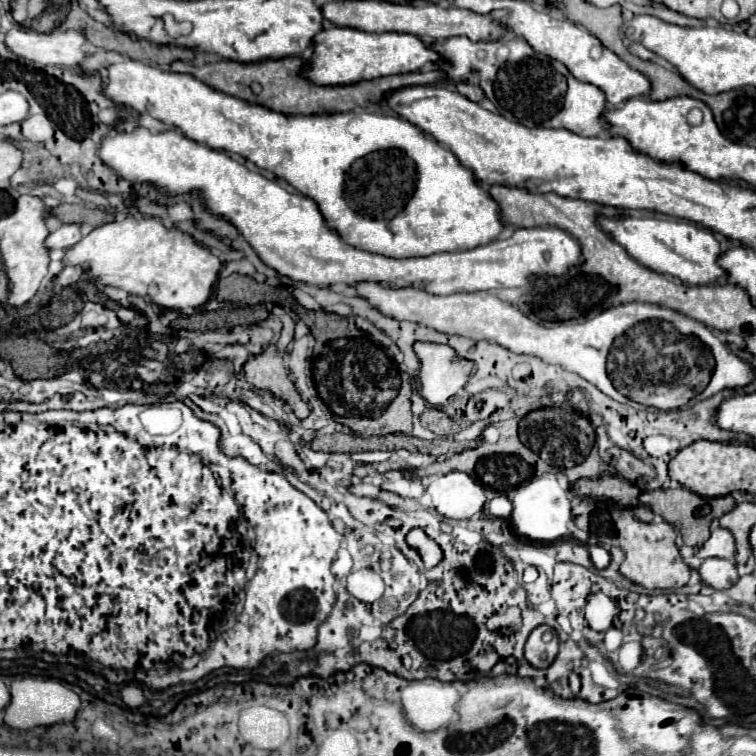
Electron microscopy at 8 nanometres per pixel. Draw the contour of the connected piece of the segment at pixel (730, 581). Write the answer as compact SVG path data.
M718 557L706 559L700 565L698 573L704 579L704 583L712 585L714 589L728 589L738 581L738 567L728 559L718 559Z

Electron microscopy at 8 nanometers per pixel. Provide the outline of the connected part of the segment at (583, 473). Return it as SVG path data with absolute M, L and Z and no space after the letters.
M594 451L590 453L580 465L574 465L570 469L564 469L570 481L578 481L580 477L600 477L604 471L600 471L600 455Z

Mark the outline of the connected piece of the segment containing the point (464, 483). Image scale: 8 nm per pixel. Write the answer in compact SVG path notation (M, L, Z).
M460 471L438 477L436 487L430 481L426 491L430 493L436 511L448 519L470 519L482 513L486 505L486 489Z

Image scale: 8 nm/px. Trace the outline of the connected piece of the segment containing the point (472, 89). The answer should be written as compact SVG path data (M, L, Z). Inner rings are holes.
M456 81L456 89L464 97L468 97L470 101L482 101L484 99L484 93L482 93L482 89L478 85L470 85L466 81Z

